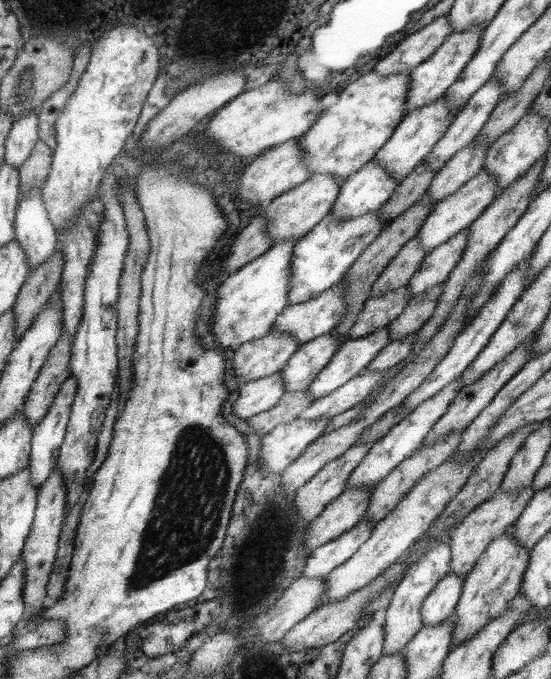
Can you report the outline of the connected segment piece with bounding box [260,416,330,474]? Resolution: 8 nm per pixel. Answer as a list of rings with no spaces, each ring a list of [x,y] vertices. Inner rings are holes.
[[[330,418],[318,420],[300,420],[290,424],[280,424],[262,437],[260,463],[262,471],[270,474],[282,474],[291,467],[305,451],[320,438]]]

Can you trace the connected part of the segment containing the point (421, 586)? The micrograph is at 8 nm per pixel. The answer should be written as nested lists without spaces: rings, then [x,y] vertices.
[[[442,542],[434,545],[428,552],[425,552],[408,570],[398,587],[394,589],[389,605],[386,608],[386,621],[383,624],[384,644],[383,654],[393,654],[403,650],[412,640],[412,637],[421,630],[423,622],[420,616],[422,601],[444,579],[450,571],[451,550],[449,542]]]

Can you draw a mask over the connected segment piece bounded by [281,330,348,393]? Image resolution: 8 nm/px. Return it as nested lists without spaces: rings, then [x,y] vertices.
[[[333,330],[299,346],[290,362],[281,371],[285,392],[302,392],[314,382],[319,372],[331,362],[332,356],[347,336],[337,336]]]

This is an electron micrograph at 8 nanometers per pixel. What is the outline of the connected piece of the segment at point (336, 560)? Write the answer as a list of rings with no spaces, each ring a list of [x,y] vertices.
[[[364,514],[362,521],[352,531],[309,553],[302,575],[306,578],[327,576],[329,572],[344,564],[360,548],[360,545],[368,540],[374,526],[376,522],[372,521],[368,514]]]

